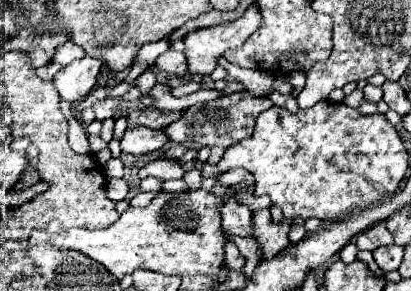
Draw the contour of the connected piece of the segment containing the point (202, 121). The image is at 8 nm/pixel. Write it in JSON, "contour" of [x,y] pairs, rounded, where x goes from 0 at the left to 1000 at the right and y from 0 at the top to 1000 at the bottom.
{"contour":[[[582,313],[582,320],[543,326],[523,347],[499,347],[499,354],[479,354],[470,368],[460,368],[455,381],[445,381],[440,409],[431,409],[411,436],[401,436],[401,457],[416,485],[426,485],[436,498],[470,498],[470,512],[509,505],[513,540],[504,546],[504,560],[528,567],[552,505],[616,464],[620,409],[630,402],[630,388],[650,381],[655,368],[664,368],[664,347],[655,333],[616,333],[601,313]]]}

